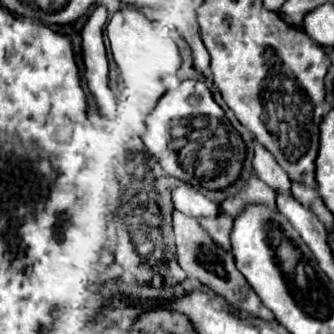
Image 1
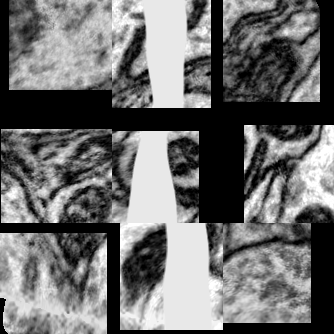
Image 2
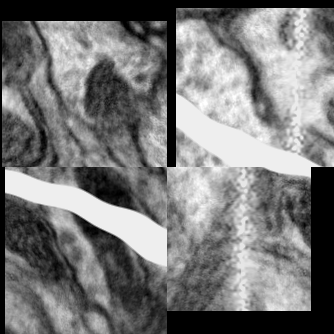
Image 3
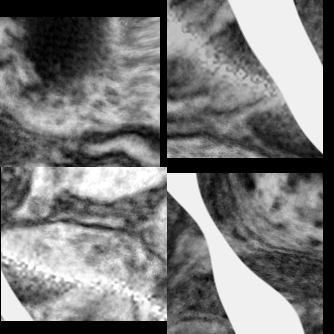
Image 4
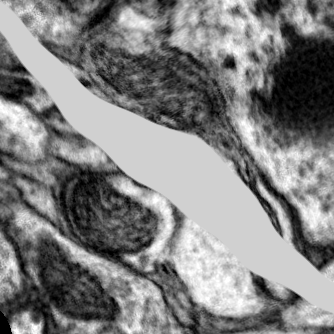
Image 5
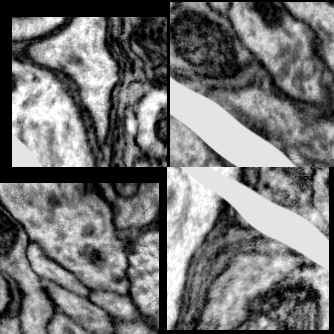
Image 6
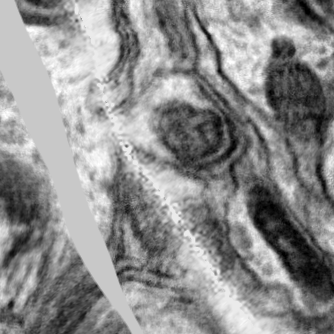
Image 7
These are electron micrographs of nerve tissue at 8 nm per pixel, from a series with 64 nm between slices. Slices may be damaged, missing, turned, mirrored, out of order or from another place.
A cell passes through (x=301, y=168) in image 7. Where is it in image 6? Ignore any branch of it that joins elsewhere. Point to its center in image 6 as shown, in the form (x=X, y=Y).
(x=121, y=307)

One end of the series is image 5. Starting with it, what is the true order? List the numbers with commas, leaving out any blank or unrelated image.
5, 4, 1, 7, 3, 2, 6

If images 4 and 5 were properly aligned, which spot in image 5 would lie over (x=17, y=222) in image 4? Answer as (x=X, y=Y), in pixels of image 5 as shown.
(x=124, y=260)

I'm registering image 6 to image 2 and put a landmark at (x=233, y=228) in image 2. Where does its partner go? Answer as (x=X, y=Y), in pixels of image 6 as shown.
(x=108, y=295)

